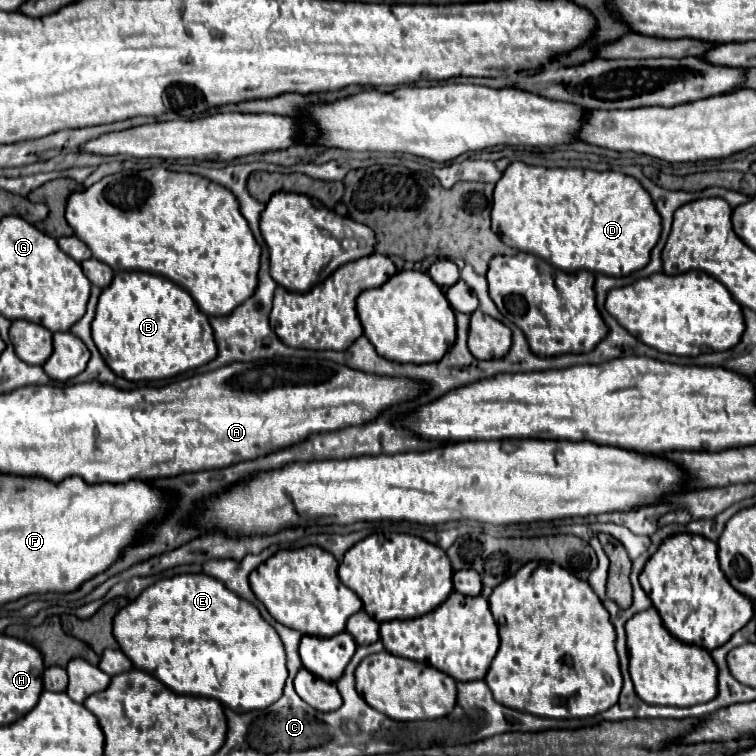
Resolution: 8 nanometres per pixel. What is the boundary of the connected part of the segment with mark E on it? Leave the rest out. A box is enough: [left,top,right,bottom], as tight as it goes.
[114,574,288,712]

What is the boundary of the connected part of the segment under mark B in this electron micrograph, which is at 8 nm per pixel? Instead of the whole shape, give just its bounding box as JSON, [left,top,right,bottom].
[92,272,216,380]

